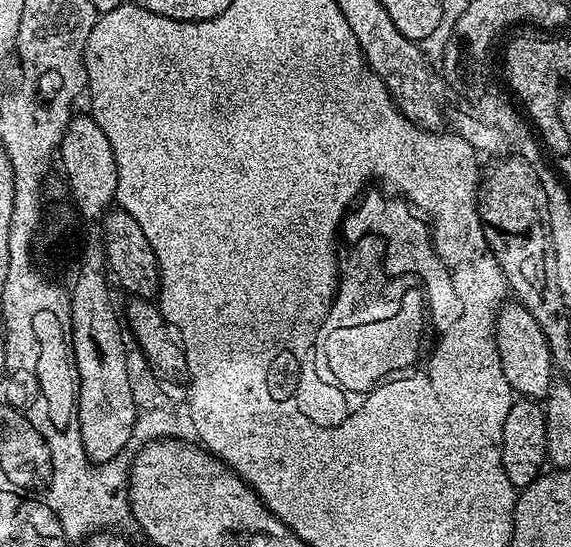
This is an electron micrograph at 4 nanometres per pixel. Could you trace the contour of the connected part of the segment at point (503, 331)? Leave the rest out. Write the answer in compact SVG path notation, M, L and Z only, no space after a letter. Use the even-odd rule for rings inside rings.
M515 302L501 307L496 317L496 345L496 357L502 362L502 374L506 374L506 382L510 382L517 397L539 401L548 395L548 387L554 383L552 355L546 334L542 334L542 326L534 322L530 310Z

